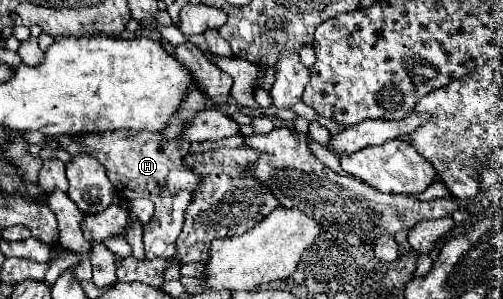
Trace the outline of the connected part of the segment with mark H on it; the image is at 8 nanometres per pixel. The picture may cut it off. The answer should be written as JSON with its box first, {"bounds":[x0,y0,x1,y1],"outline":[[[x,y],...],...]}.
{"bounds":[55,130,203,260],"outline":[[[115,130],[111,134],[103,134],[103,138],[55,138],[61,142],[61,148],[67,150],[71,156],[77,154],[89,154],[93,158],[97,158],[103,168],[107,170],[107,176],[111,180],[111,184],[115,186],[119,196],[125,198],[147,198],[151,202],[155,202],[155,214],[151,218],[151,222],[147,226],[143,226],[143,244],[145,244],[145,254],[147,258],[165,258],[165,260],[175,260],[175,252],[177,252],[177,236],[179,230],[183,226],[183,214],[187,204],[193,198],[193,192],[197,190],[197,186],[203,182],[201,176],[197,176],[193,170],[187,170],[183,164],[183,158],[189,152],[189,142],[183,138],[177,140],[161,140],[159,134],[153,132],[143,132],[137,136],[129,136],[123,134],[123,130]]]}

